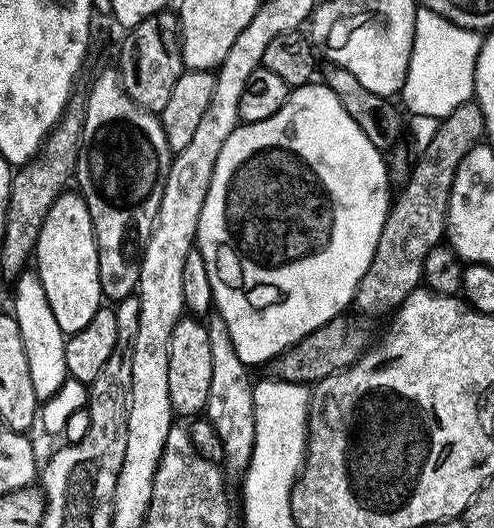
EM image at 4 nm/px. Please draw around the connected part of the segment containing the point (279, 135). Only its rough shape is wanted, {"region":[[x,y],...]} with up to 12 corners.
{"region":[[324,84],[227,136],[196,249],[246,367],[350,309],[382,151]]}

